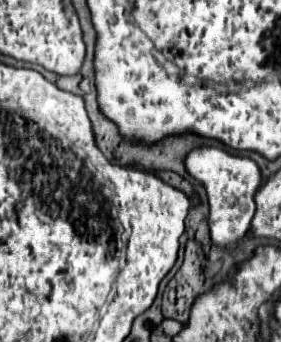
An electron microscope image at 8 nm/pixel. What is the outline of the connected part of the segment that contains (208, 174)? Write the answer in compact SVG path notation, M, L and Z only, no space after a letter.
M200 147L194 149L186 157L188 173L200 181L210 199L210 233L212 241L218 247L232 249L236 247L236 241L244 237L244 233L250 229L250 221L254 217L254 195L262 183L260 169L252 159L244 159L238 155L230 155L224 149L212 149L212 147Z

